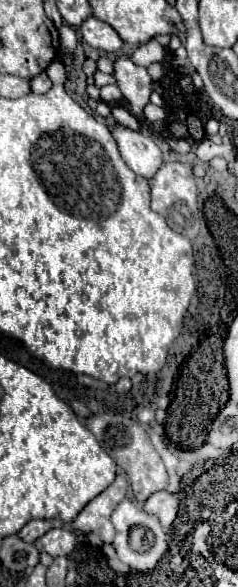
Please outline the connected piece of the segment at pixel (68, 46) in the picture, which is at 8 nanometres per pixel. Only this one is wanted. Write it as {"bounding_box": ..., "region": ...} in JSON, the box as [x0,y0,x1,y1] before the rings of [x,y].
{"bounding_box":[59,25,77,57],"region":[[[63,25],[59,29],[59,37],[61,37],[61,53],[59,55],[65,57],[65,55],[73,53],[75,47],[77,47],[77,35],[75,35],[75,31],[69,25]]]}

